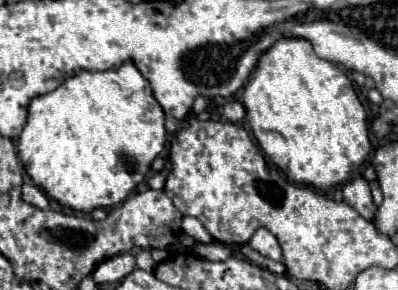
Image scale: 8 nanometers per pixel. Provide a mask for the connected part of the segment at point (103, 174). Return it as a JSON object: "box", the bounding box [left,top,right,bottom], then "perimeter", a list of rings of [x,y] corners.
{"box":[18,60,166,212],"perimeter":[[[126,60],[118,68],[110,68],[106,72],[78,72],[78,74],[66,78],[56,90],[52,90],[48,94],[42,94],[42,96],[36,96],[30,102],[26,126],[24,126],[22,134],[18,136],[18,158],[22,160],[28,176],[34,180],[34,184],[38,188],[42,188],[50,198],[58,200],[62,206],[68,206],[68,208],[74,208],[74,210],[82,210],[82,212],[90,212],[94,208],[108,208],[108,206],[120,204],[140,182],[144,182],[146,174],[150,172],[150,166],[152,166],[154,158],[162,154],[162,150],[166,146],[166,126],[164,126],[164,120],[166,120],[164,110],[158,104],[158,100],[154,98],[150,82],[140,74],[140,70],[134,66],[134,62]]]}

